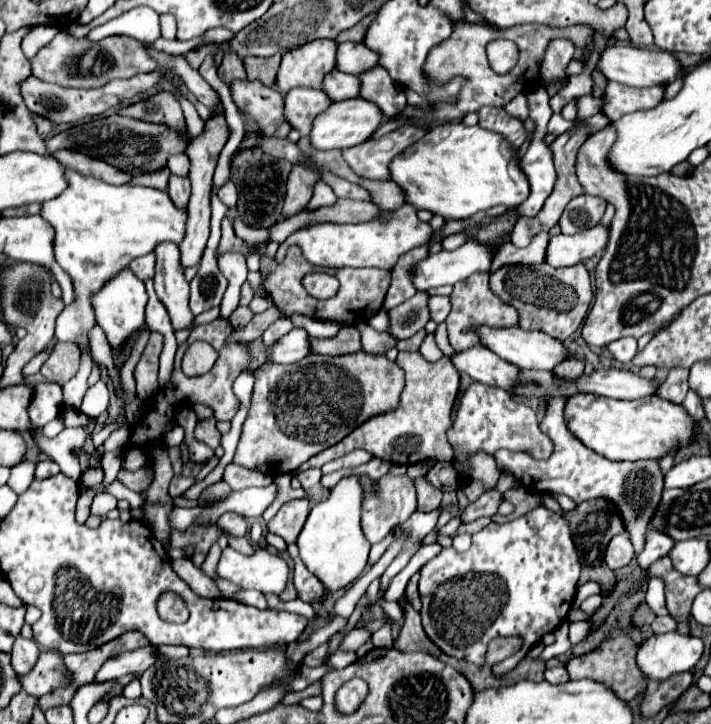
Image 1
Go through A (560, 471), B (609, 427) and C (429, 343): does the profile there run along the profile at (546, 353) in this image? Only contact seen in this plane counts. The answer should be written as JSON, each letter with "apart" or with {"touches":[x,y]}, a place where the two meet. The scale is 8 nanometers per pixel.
{"A":"apart","B":"apart","C":"apart"}

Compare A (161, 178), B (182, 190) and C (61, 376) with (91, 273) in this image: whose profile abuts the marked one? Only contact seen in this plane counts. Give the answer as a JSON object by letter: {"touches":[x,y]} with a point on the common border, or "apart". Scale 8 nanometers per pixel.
{"A":{"touches":[148,186]},"B":{"touches":[174,201]},"C":{"touches":[72,344]}}

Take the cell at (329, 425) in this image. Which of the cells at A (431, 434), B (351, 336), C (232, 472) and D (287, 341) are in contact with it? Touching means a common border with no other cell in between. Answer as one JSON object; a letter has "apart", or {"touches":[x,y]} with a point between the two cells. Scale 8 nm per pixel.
{"A":{"touches":[368,417]},"B":{"touches":[338,355]},"C":{"touches":[252,470]},"D":{"touches":[293,363]}}

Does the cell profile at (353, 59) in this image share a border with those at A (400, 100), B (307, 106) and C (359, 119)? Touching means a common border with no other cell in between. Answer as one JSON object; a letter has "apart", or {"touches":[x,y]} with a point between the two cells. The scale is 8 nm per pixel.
{"A":{"touches":[369,70]},"B":"apart","C":"apart"}

